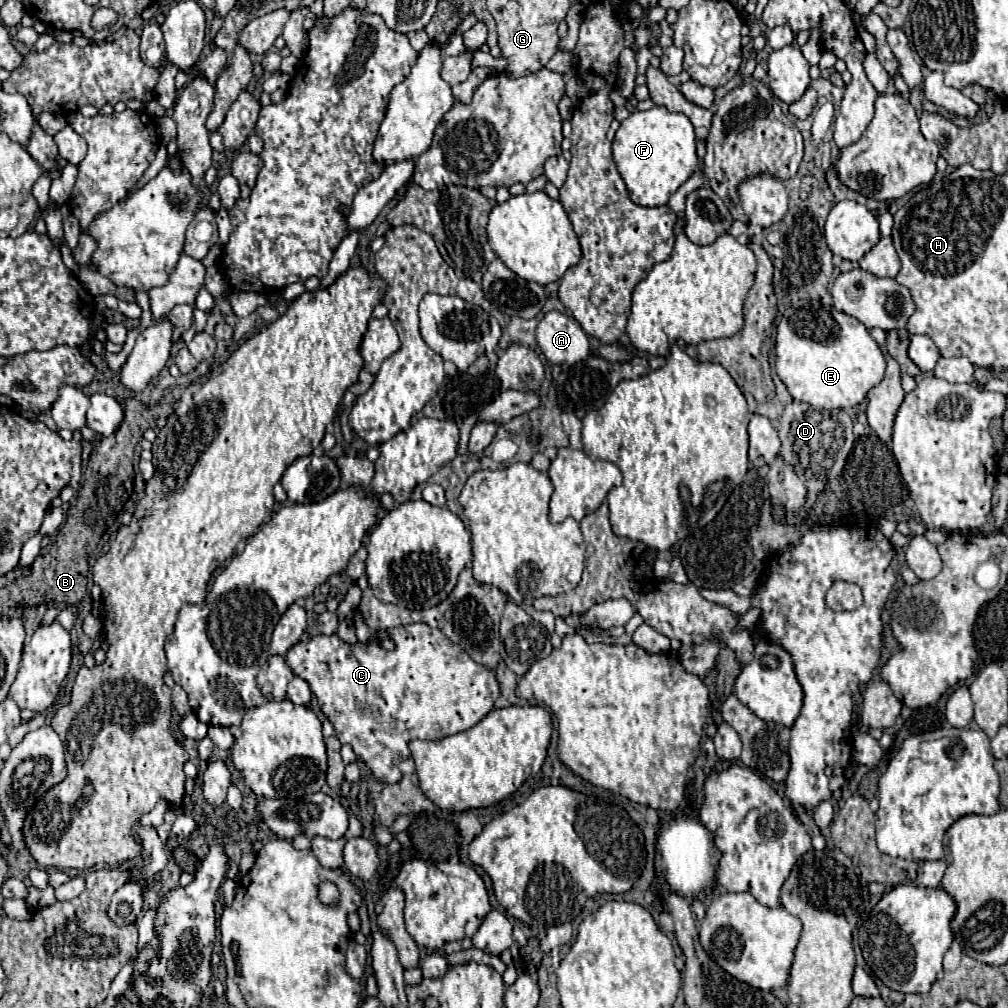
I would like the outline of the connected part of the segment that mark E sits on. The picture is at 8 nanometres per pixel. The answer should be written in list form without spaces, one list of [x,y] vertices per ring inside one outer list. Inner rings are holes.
[[[799,300],[789,306],[783,318],[777,324],[777,338],[775,338],[775,352],[777,352],[777,374],[787,386],[789,394],[797,402],[807,402],[813,408],[853,408],[867,398],[867,392],[875,388],[885,376],[885,356],[879,344],[873,340],[869,330],[859,324],[855,318],[841,314],[833,308],[825,308],[817,300]]]

